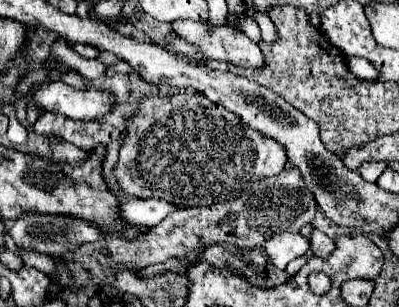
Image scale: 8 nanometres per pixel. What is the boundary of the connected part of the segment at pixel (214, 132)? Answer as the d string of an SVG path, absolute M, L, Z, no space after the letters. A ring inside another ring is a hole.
M174 95L174 97L148 97L142 99L140 113L128 121L128 135L120 149L116 167L122 191L138 199L162 199L178 207L216 205L246 193L254 183L264 177L280 173L286 165L286 153L280 143L258 133L240 121L238 115L226 111L222 105L212 103L204 95Z

